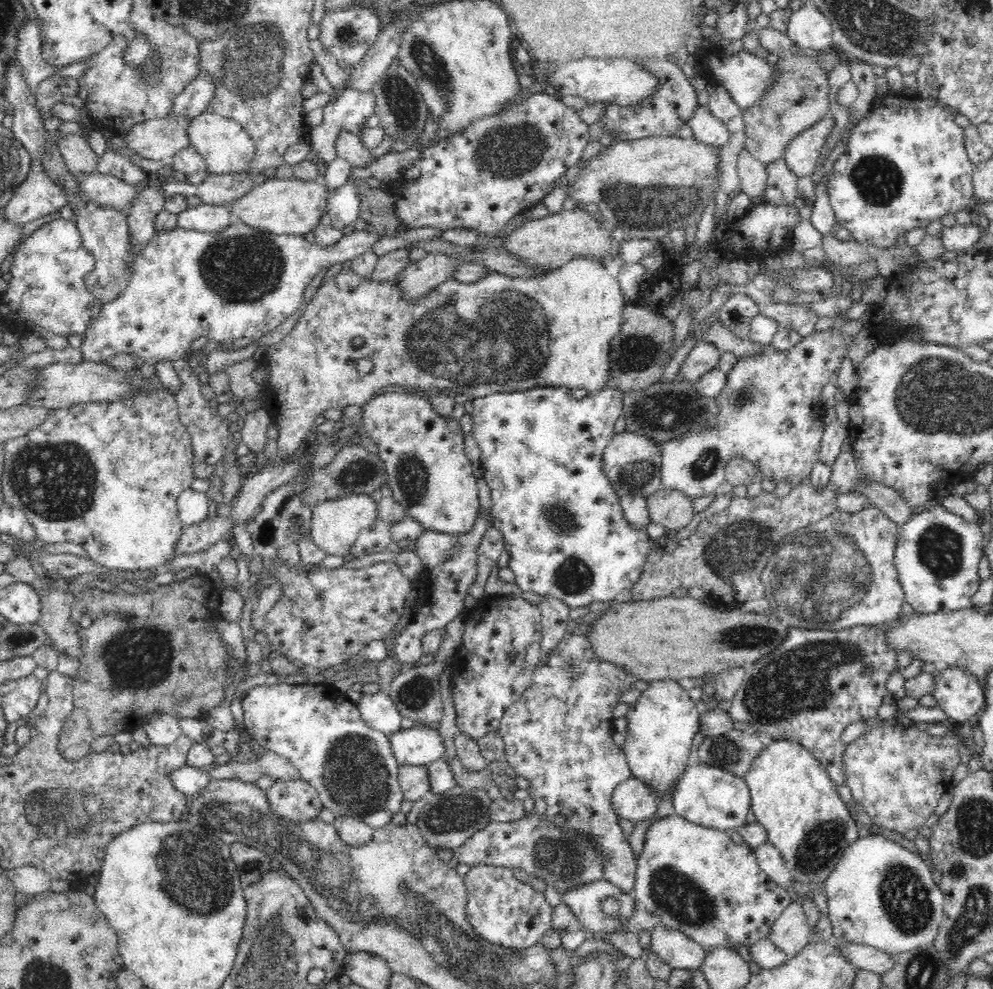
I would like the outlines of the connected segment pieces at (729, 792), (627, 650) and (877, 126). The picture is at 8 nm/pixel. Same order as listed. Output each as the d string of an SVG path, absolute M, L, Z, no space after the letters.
M694 760L687 766L673 794L676 815L704 828L736 831L751 819L751 794L744 778Z
M666 596L649 601L620 601L596 619L596 624L589 634L594 652L602 659L619 664L638 679L658 682L658 680L678 681L682 678L707 678L713 680L716 675L730 667L746 668L757 660L779 649L787 639L790 626L776 616L764 616L756 612L742 612L731 607L728 612L707 608L691 596L676 598Z
M890 93L880 98L882 104L878 106L878 112L868 112L868 126L856 126L850 142L847 143L844 154L837 158L833 166L833 173L829 176L827 191L829 202L835 213L836 225L850 230L849 238L860 242L869 242L878 247L889 247L895 245L898 236L912 230L913 228L927 227L934 220L939 220L945 215L955 215L959 211L969 209L974 205L973 197L973 174L976 165L970 160L965 148L965 130L954 121L956 113L946 106L942 106L936 100L910 98L904 94Z

